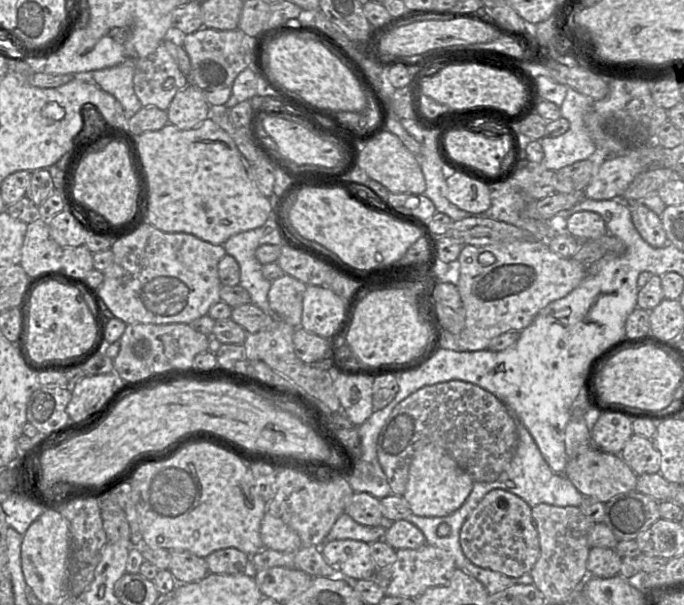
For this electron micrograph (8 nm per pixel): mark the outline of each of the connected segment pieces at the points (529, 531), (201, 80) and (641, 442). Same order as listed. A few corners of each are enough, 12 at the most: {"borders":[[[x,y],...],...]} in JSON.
{"borders":[[[488,492],[460,545],[478,567],[513,578],[540,554],[532,508]],[[202,27],[183,36],[189,82],[210,106],[251,65],[253,37]],[[633,434],[620,457],[637,475],[659,473],[652,439]]]}

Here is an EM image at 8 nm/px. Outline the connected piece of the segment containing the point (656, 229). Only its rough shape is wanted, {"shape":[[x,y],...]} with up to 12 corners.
{"shape":[[642,202],[628,204],[632,222],[654,248],[667,245],[661,216]]}

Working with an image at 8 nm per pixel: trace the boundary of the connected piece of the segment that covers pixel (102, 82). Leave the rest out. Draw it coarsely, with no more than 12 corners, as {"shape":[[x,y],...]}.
{"shape":[[134,64],[76,73],[115,97],[129,120],[142,108],[133,89]]}

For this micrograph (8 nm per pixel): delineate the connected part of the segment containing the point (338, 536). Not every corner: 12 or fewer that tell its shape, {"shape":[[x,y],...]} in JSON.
{"shape":[[343,513],[325,542],[383,540],[382,526],[361,525]]}

